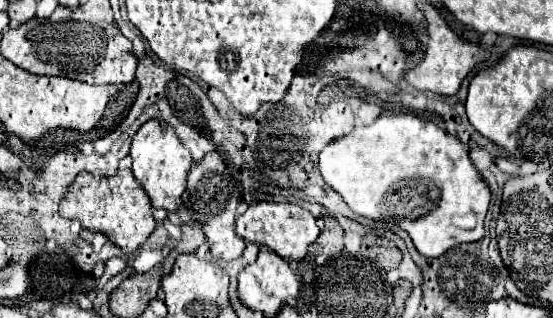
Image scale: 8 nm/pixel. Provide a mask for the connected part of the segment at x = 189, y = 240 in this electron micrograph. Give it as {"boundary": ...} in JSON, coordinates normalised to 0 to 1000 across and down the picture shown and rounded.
{"boundary":[[[327,708],[331,720],[331,752],[324,758],[324,770],[302,802],[302,852],[313,840],[313,814],[324,802],[324,796],[349,796],[356,789],[356,777],[371,758],[371,739],[367,726],[356,714],[356,708]]]}

